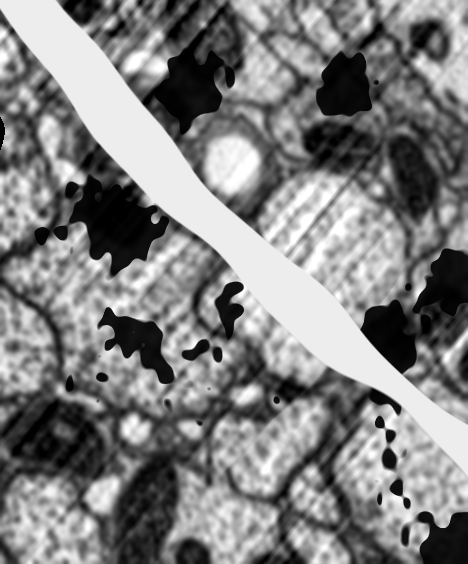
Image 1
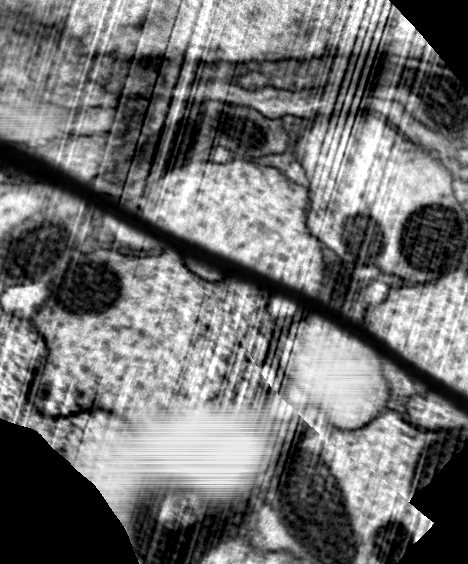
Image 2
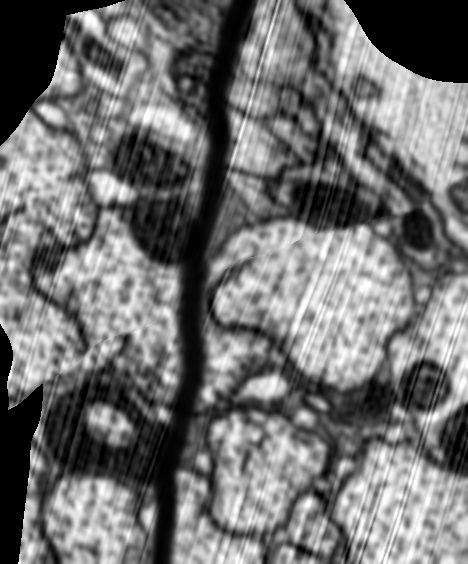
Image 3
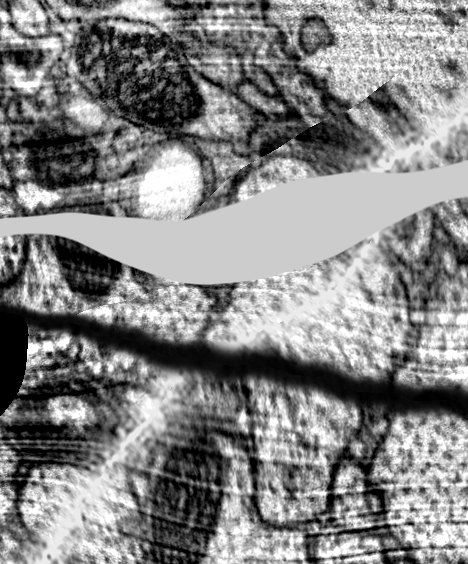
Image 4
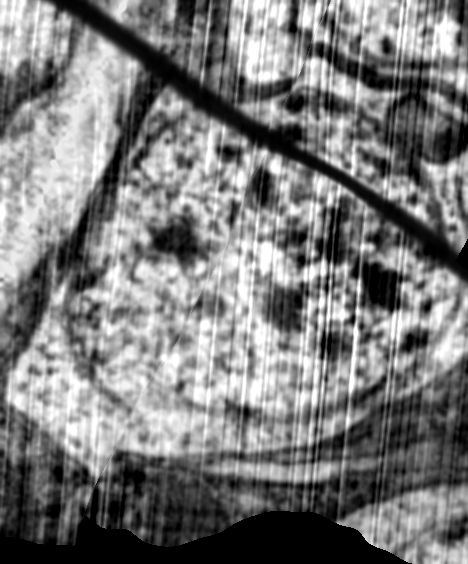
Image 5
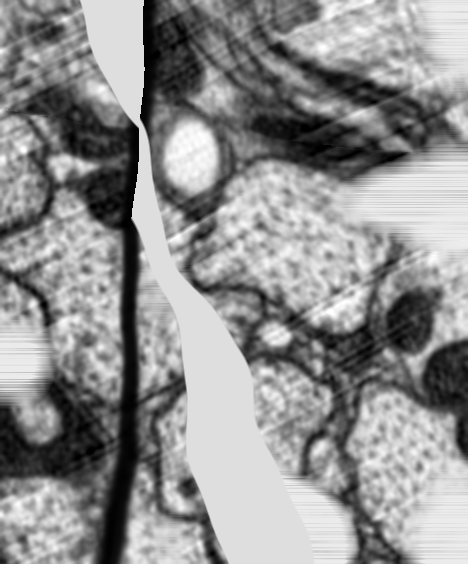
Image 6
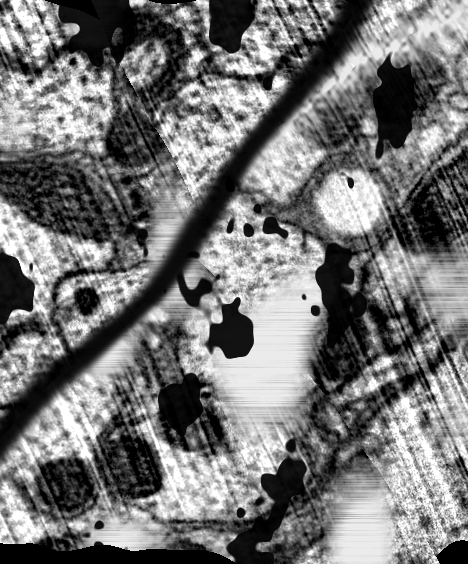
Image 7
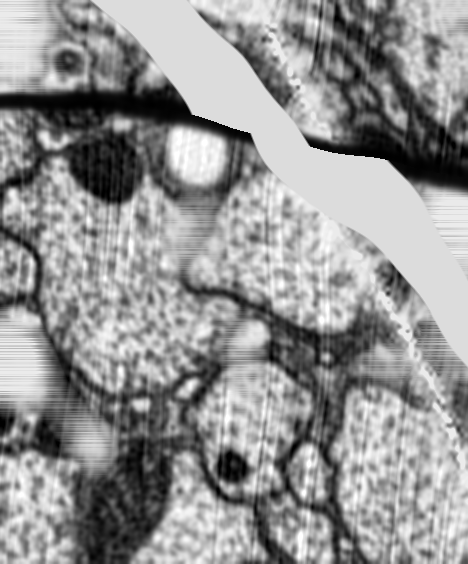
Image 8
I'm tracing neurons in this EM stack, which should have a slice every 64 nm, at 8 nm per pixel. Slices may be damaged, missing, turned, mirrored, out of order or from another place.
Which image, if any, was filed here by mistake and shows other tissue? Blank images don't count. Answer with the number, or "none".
5

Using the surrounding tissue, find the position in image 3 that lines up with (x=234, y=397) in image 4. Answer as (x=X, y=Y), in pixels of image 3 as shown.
(x=196, y=449)

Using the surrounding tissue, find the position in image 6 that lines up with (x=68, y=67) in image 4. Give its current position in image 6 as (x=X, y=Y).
(x=78, y=47)

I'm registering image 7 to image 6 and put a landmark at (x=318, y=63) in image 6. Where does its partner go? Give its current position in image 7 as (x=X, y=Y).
(x=428, y=373)

